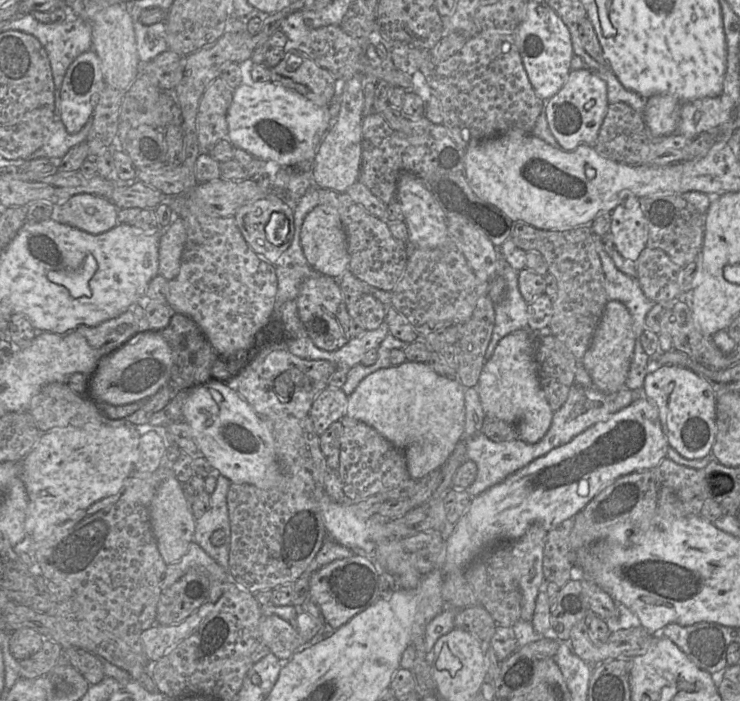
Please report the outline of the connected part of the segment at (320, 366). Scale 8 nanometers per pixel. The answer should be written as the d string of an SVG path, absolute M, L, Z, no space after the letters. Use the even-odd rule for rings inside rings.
M264 343L259 346L259 353L235 376L237 392L251 405L254 411L266 419L303 418L309 414L316 396L328 386L328 380L337 366L328 360L308 360L290 353L285 344Z

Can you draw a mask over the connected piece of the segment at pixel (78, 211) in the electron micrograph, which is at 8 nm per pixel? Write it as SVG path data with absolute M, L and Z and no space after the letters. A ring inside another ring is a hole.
M89 193L70 197L61 208L61 222L90 234L101 234L118 224L117 208L109 199Z

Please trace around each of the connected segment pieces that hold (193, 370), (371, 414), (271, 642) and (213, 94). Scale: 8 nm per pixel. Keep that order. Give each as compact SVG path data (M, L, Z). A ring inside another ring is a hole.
M174 312L167 327L159 332L171 347L173 364L167 381L160 389L141 408L125 417L134 425L149 423L150 417L164 408L180 391L211 379L211 369L218 356L199 326L187 315Z
M407 360L366 376L348 396L346 416L371 426L402 450L410 478L419 481L440 469L463 437L464 389L457 378L440 376L428 363Z
M277 615L262 618L260 635L270 652L281 660L288 660L294 652L307 646L295 627L295 622L289 622Z
M221 77L213 80L204 91L197 115L197 135L202 151L209 151L218 141L227 139L226 115L233 91Z

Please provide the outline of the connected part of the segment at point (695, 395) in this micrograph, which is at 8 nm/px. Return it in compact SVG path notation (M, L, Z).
M662 365L645 376L642 390L656 406L671 448L686 459L702 459L711 454L717 432L717 395L704 378L685 367Z

